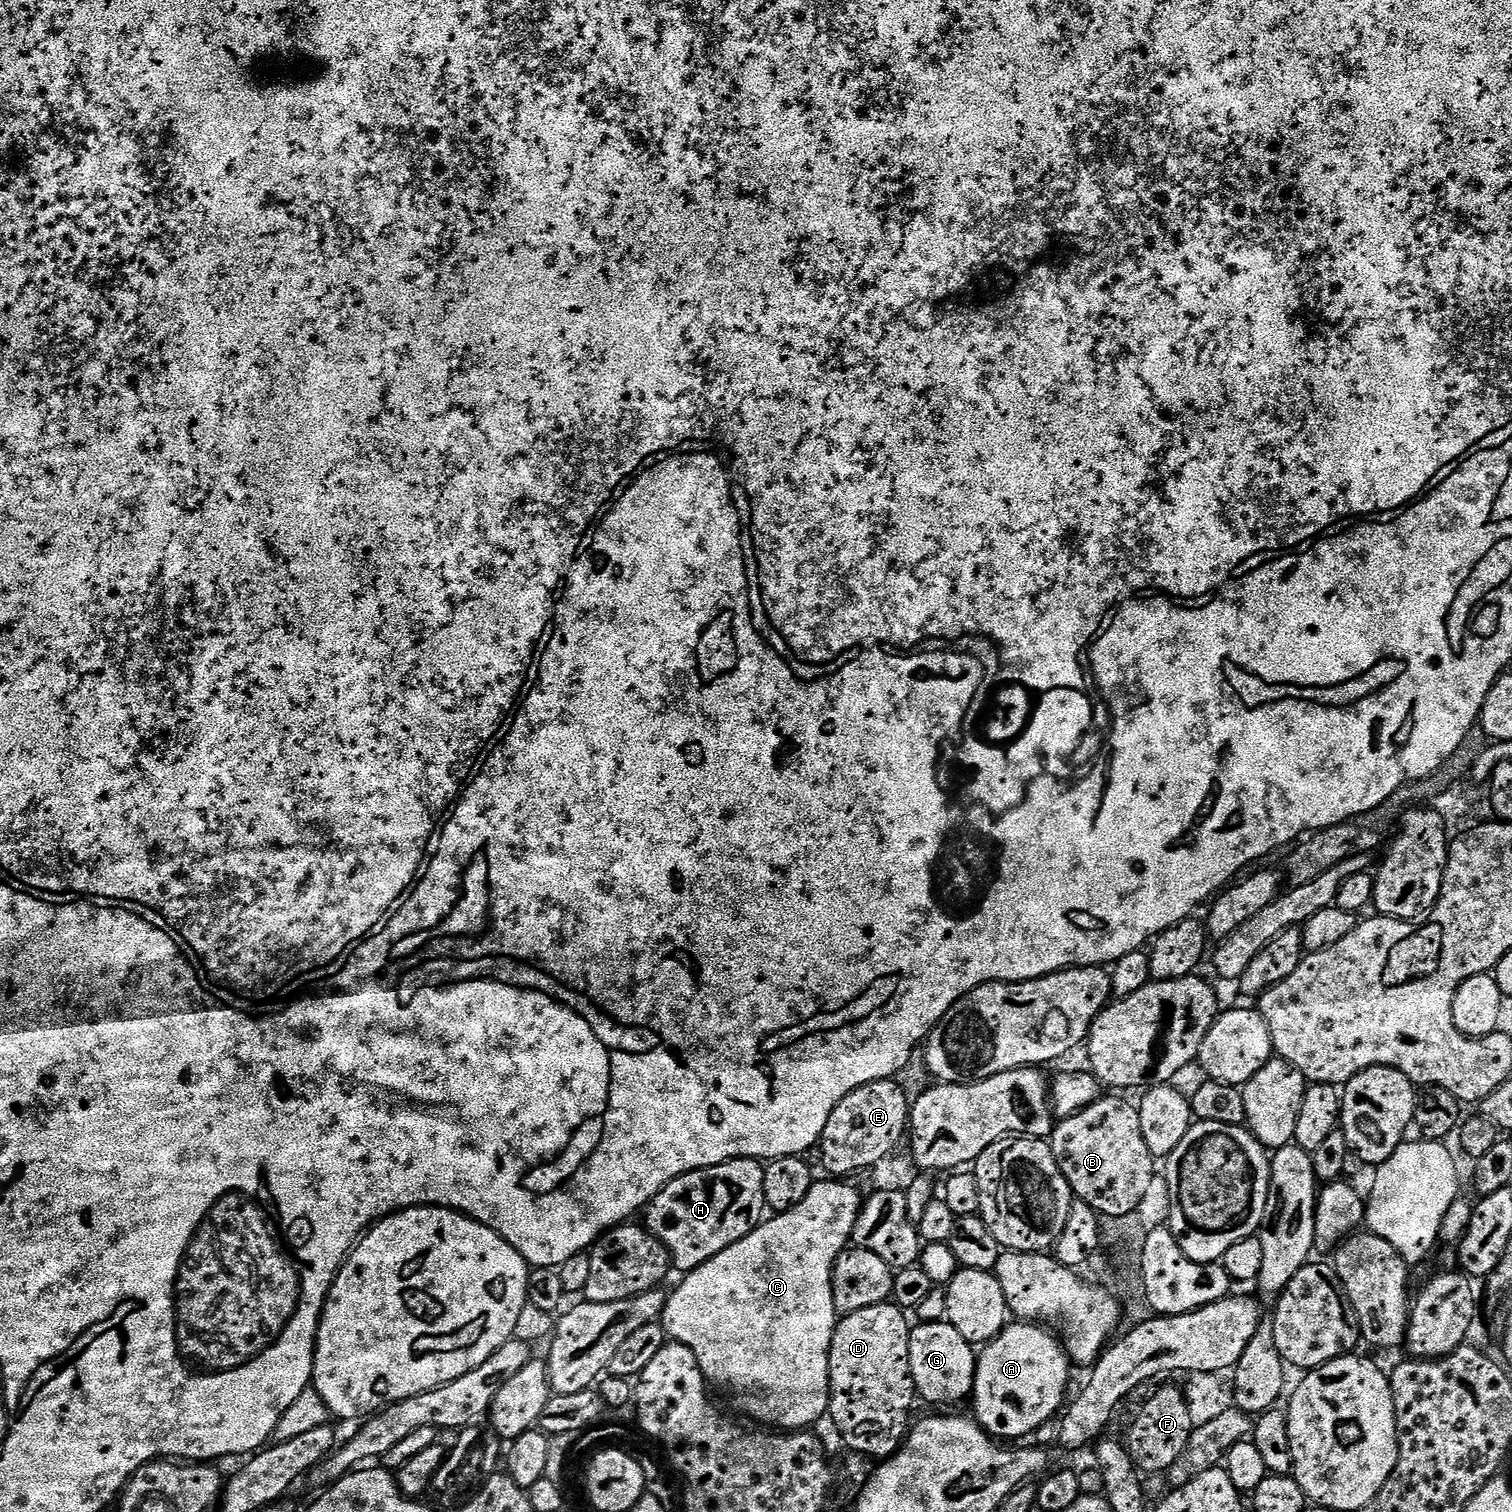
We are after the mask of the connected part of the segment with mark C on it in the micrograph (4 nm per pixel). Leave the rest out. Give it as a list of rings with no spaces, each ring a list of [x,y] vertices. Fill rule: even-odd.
[[[840,1178],[823,1179],[824,1180],[817,1179],[815,1183],[813,1183],[810,1194],[806,1194],[806,1198],[802,1198],[802,1202],[798,1202],[798,1206],[794,1206],[785,1212],[775,1213],[775,1215],[771,1217],[773,1220],[771,1220],[771,1218],[765,1219],[758,1225],[758,1227],[755,1228],[754,1231],[752,1231],[750,1234],[746,1234],[746,1238],[742,1238],[738,1242],[734,1242],[734,1246],[730,1246],[726,1250],[722,1250],[722,1254],[714,1254],[714,1258],[710,1258],[705,1264],[695,1268],[693,1272],[687,1273],[687,1275],[683,1277],[684,1281],[682,1281],[676,1289],[671,1289],[671,1291],[668,1292],[668,1301],[664,1307],[664,1314],[662,1317],[665,1333],[667,1333],[667,1335],[671,1337],[675,1343],[685,1344],[685,1346],[687,1346],[687,1348],[694,1354],[694,1358],[698,1358],[698,1366],[702,1370],[704,1379],[708,1381],[709,1385],[716,1387],[717,1384],[718,1387],[725,1388],[725,1390],[728,1392],[733,1392],[733,1394],[736,1395],[737,1402],[740,1403],[741,1410],[744,1411],[746,1415],[753,1416],[754,1419],[761,1420],[761,1422],[764,1423],[761,1425],[771,1426],[776,1430],[811,1429],[813,1427],[812,1423],[814,1423],[820,1415],[823,1417],[828,1411],[828,1401],[830,1399],[830,1389],[828,1387],[828,1363],[830,1362],[830,1346],[832,1345],[832,1335],[834,1334],[834,1330],[836,1329],[836,1325],[838,1323],[838,1313],[836,1307],[834,1306],[834,1290],[832,1289],[832,1271],[834,1270],[834,1266],[836,1265],[836,1260],[838,1257],[842,1255],[849,1247],[850,1241],[852,1239],[852,1231],[858,1222],[858,1214],[860,1213],[860,1206],[862,1203],[862,1195],[860,1196],[859,1190],[856,1189],[854,1185],[848,1184],[852,1182],[845,1182]]]

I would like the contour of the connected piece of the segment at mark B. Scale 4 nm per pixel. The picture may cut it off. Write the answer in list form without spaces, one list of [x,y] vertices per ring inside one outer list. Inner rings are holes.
[[[1104,1094],[1082,1111],[1065,1116],[1050,1137],[1058,1170],[1072,1188],[1075,1199],[1086,1202],[1104,1218],[1131,1216],[1148,1196],[1157,1161],[1142,1138],[1140,1110],[1135,1103]]]

